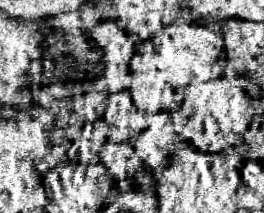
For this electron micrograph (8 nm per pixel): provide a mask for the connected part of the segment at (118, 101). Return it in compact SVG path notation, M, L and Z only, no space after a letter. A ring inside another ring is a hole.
M118 92L108 96L104 102L104 122L108 128L108 142L112 144L134 144L136 136L148 126L146 116L136 110L130 102L128 92Z

